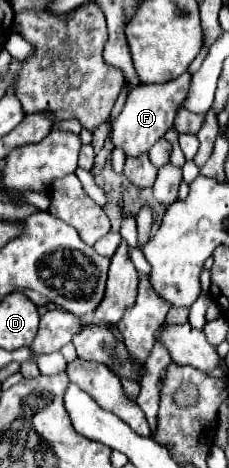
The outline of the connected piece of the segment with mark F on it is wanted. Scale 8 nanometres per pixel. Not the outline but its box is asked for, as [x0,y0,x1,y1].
[111,73,191,157]

